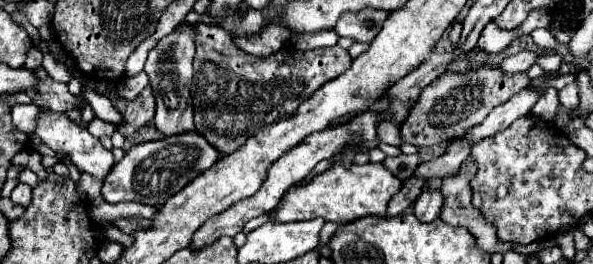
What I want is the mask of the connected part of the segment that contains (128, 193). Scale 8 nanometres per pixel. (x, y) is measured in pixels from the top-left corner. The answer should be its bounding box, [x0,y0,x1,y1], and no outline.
[101,133,219,205]

